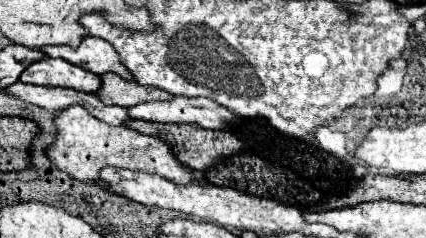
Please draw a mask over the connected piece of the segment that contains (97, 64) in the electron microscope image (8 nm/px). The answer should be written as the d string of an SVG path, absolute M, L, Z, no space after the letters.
M87 36L81 40L81 44L77 48L71 46L45 46L43 52L51 58L63 58L79 68L85 68L93 74L119 74L121 78L131 80L131 74L127 72L127 68L123 68L115 48L99 38Z

